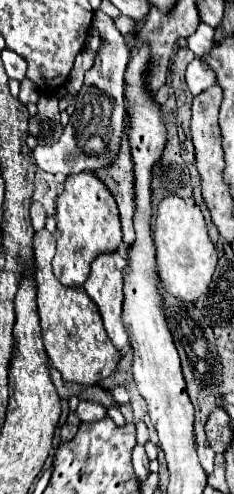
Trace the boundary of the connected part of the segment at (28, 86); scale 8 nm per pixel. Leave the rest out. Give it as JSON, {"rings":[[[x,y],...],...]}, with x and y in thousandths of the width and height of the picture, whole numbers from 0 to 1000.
{"rings":[[[132,164],[90,166],[85,186],[77,192],[77,202],[98,213],[124,209],[158,209],[171,196],[162,180],[150,178],[150,172]]]}

